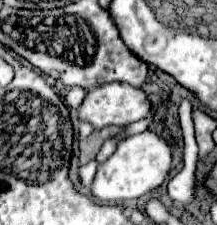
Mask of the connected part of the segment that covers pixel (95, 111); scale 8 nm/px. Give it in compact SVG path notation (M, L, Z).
M103 84L89 90L81 108L79 120L91 122L95 128L103 126L127 126L151 114L151 100L143 88L131 88L131 84Z

